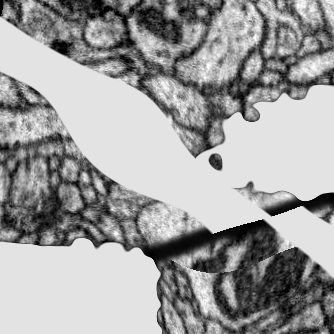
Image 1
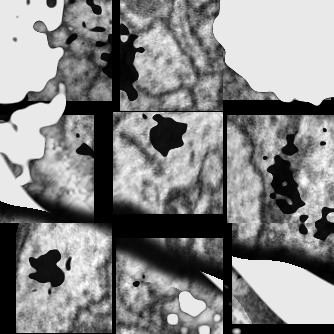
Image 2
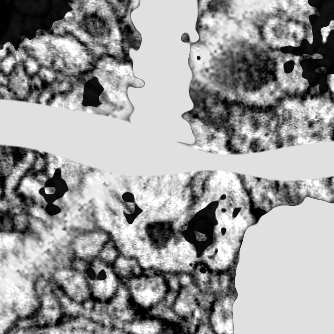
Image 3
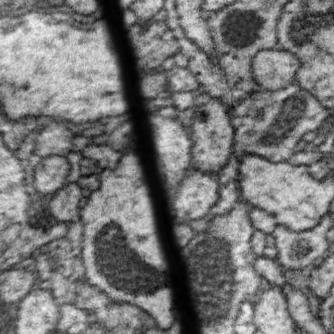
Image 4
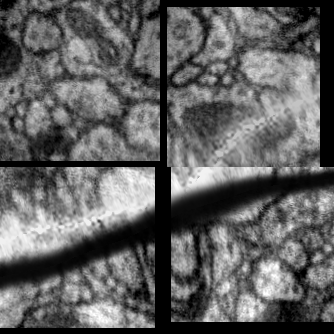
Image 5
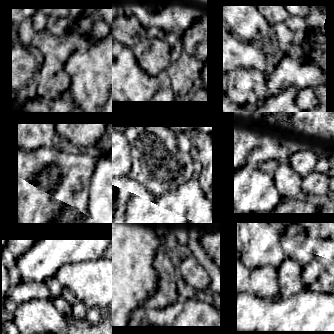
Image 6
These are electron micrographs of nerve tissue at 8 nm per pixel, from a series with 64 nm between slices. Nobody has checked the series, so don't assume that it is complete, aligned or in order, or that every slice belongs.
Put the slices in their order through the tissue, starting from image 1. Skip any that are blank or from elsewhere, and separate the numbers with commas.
1, 4, 5, 3, 2, 6

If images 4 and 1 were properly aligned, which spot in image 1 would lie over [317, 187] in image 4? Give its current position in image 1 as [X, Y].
[234, 5]

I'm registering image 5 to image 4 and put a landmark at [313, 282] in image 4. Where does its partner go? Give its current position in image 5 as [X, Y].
[251, 31]

